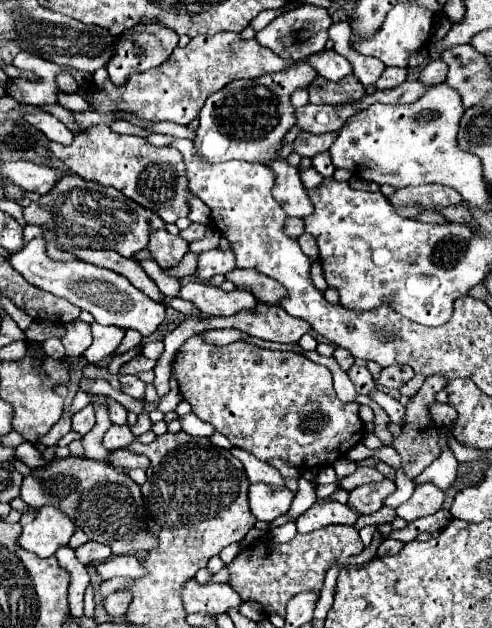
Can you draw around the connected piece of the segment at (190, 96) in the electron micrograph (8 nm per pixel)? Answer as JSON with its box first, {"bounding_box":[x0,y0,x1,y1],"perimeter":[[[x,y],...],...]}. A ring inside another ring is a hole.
{"bounding_box":[75,31,301,131],"perimeter":[[[221,31],[213,37],[199,35],[199,37],[193,37],[187,47],[183,49],[177,47],[159,69],[139,73],[131,77],[127,85],[117,87],[111,81],[107,81],[103,93],[99,93],[99,89],[95,89],[93,83],[87,85],[87,89],[91,89],[89,103],[95,105],[97,111],[75,113],[75,119],[81,131],[99,123],[109,125],[111,121],[117,119],[115,111],[131,111],[147,121],[173,121],[179,125],[187,125],[199,115],[199,109],[203,107],[205,99],[215,91],[223,89],[227,83],[235,79],[255,79],[265,73],[277,73],[297,63],[301,61],[281,59],[279,55],[261,47],[255,39],[245,41],[237,33]]]}

